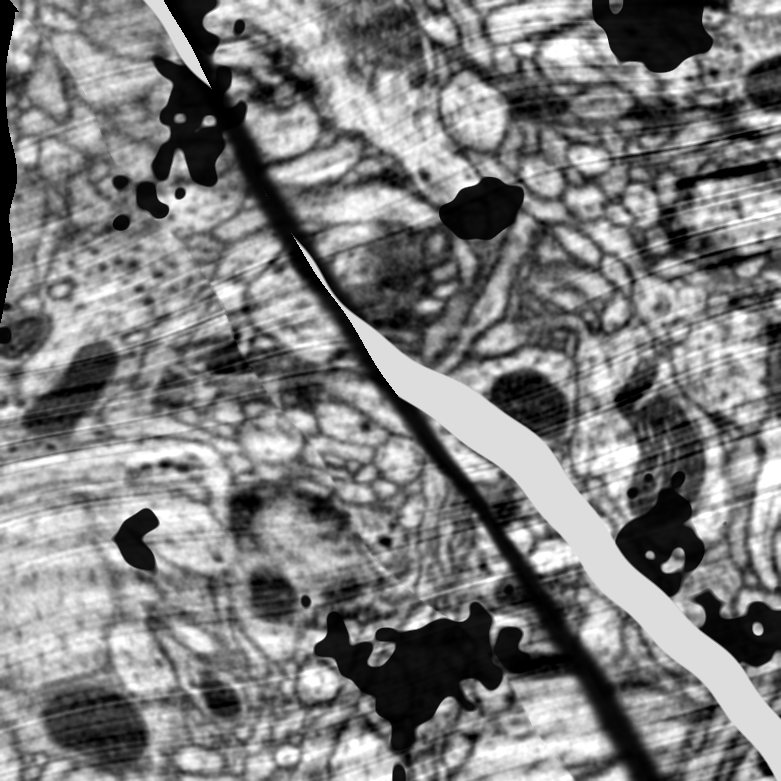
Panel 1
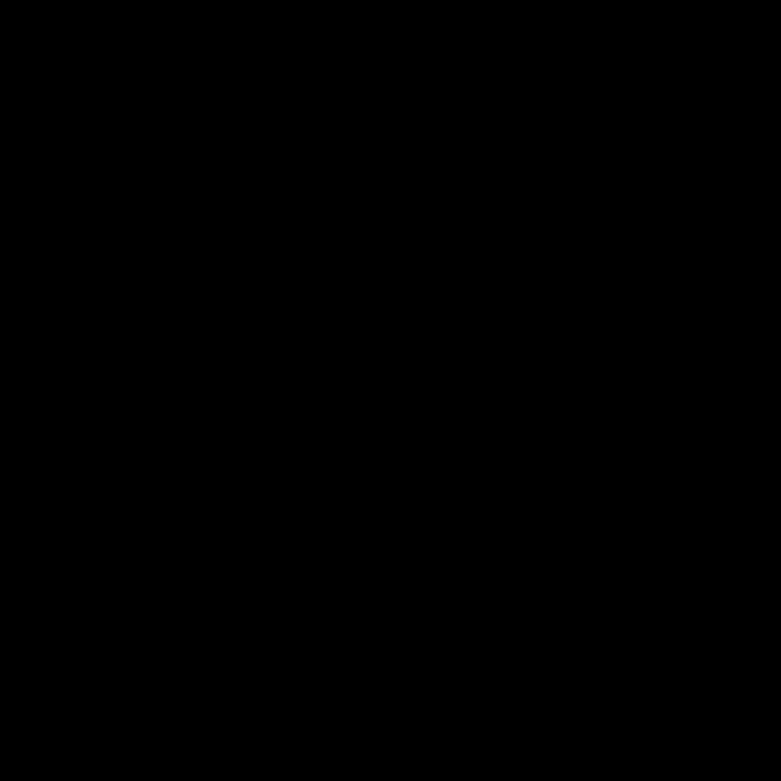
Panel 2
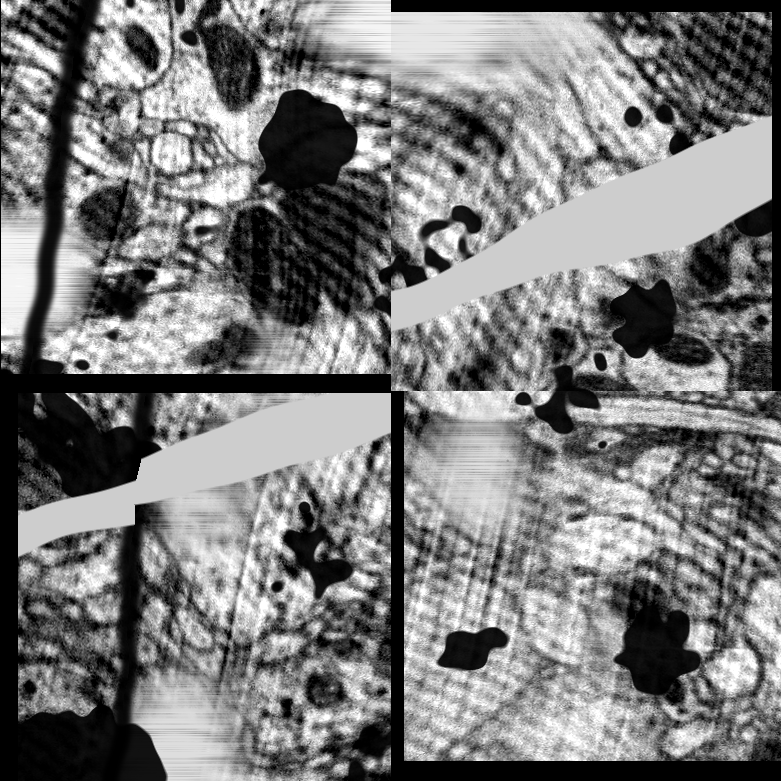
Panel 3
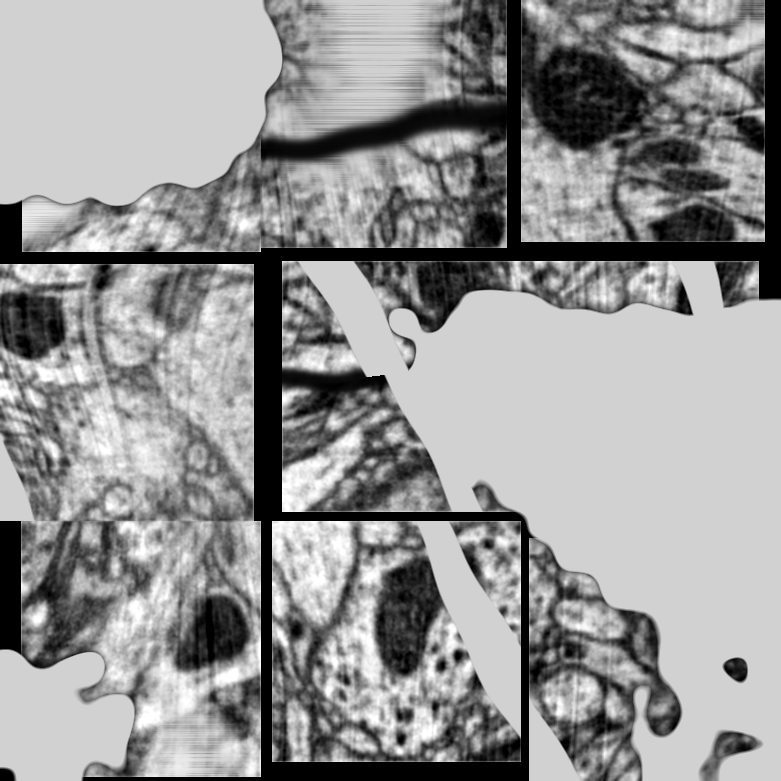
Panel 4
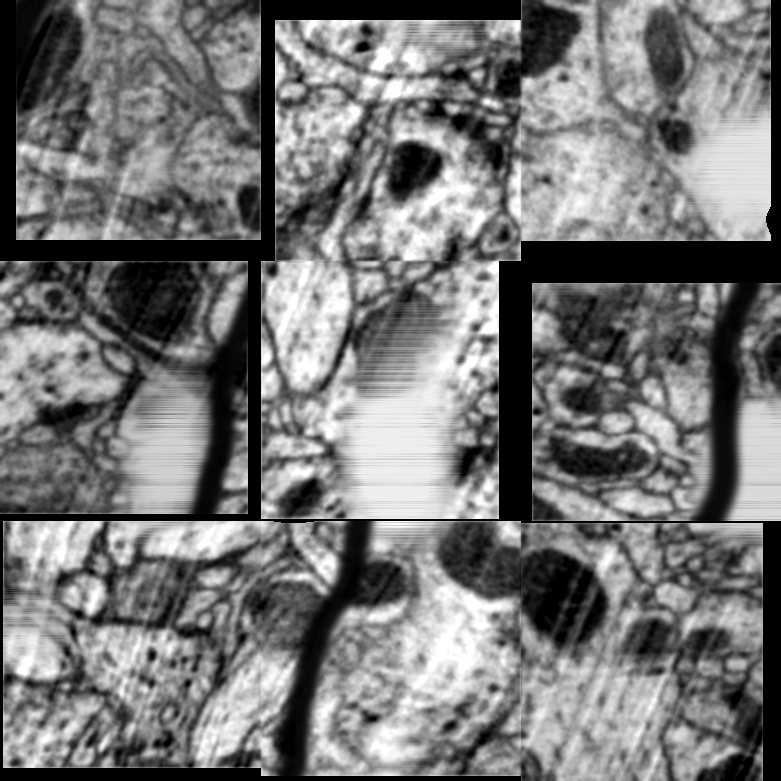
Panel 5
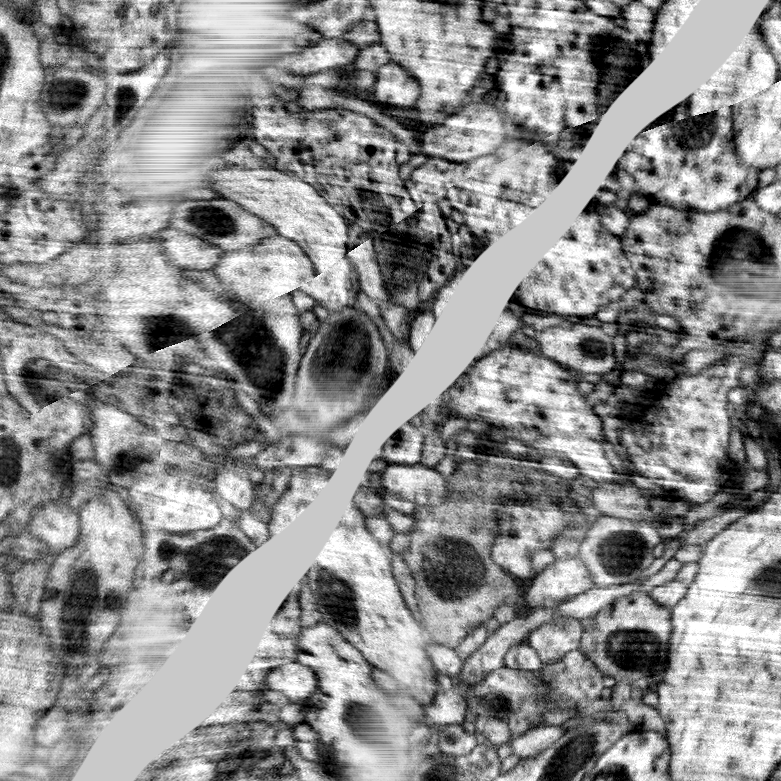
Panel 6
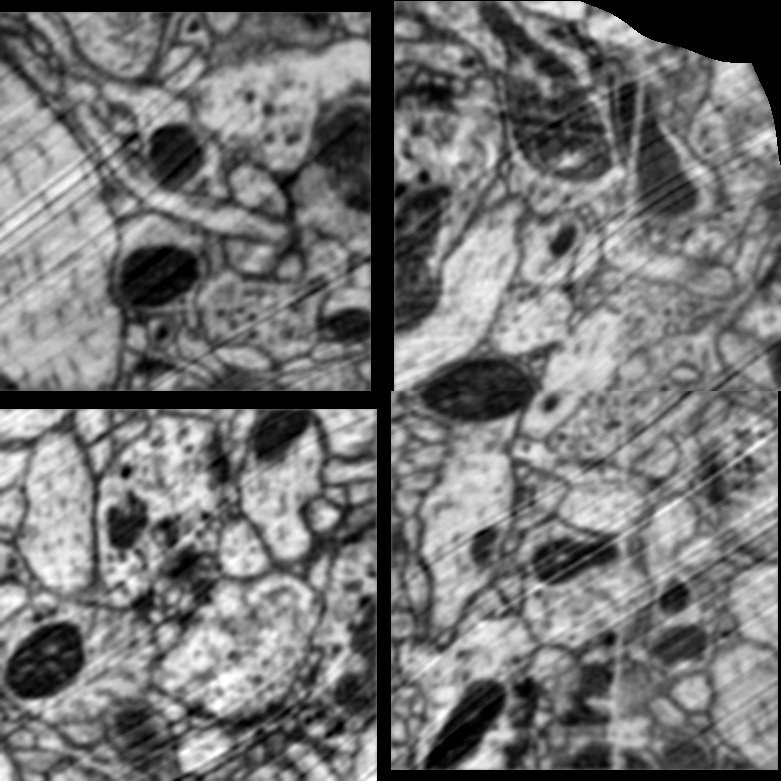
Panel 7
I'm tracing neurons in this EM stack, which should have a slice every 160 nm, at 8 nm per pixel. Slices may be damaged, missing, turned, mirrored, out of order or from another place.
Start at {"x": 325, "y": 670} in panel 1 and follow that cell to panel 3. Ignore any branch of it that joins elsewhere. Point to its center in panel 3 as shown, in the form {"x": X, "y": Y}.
{"x": 734, "y": 673}

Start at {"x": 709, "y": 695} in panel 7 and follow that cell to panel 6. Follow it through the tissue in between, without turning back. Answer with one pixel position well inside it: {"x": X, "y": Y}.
{"x": 51, "y": 727}

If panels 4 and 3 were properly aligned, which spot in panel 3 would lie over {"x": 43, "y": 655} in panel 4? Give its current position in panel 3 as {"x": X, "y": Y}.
{"x": 656, "y": 72}

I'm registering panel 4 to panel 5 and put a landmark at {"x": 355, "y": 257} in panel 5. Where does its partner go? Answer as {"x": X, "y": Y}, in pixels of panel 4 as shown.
{"x": 306, "y": 193}

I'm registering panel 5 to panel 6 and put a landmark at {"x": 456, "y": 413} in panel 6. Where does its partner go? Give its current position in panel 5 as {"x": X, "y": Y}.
{"x": 90, "y": 393}

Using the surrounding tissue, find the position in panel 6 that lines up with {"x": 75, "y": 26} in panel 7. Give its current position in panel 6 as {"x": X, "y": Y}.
{"x": 714, "y": 431}

